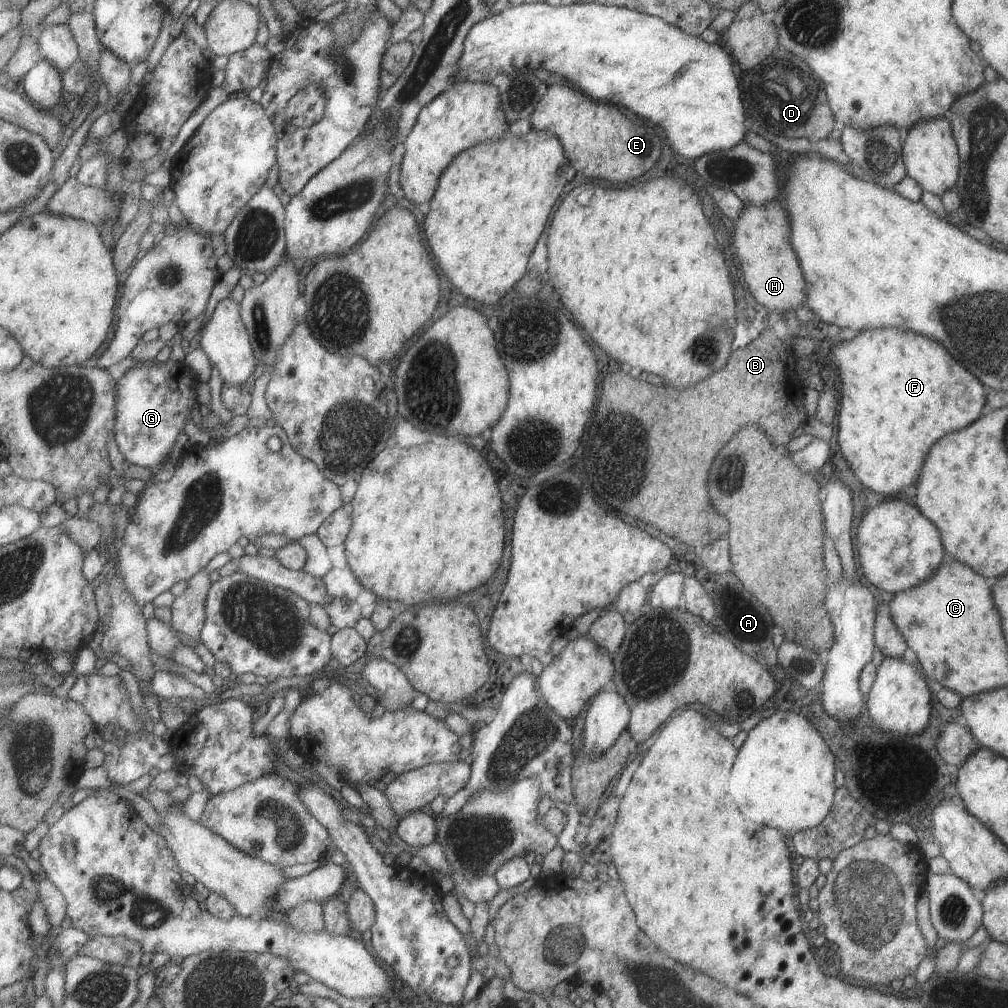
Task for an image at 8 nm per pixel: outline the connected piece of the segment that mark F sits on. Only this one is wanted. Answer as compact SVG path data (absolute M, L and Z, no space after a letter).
M883 328L861 332L843 344L837 342L829 353L839 370L833 373L841 395L837 412L837 442L841 458L847 460L847 468L865 488L881 497L895 497L903 488L914 486L931 444L943 434L969 426L982 415L981 408L985 406L983 386L945 350L941 350L935 340L925 340L913 332L899 332L897 328Z

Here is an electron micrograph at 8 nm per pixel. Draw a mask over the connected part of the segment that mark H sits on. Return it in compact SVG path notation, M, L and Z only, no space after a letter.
M773 198L761 206L743 204L745 210L735 220L735 250L741 260L745 284L753 302L764 306L768 318L775 318L785 310L795 310L805 300L805 280L799 268L797 257L789 244L789 218L785 208Z

